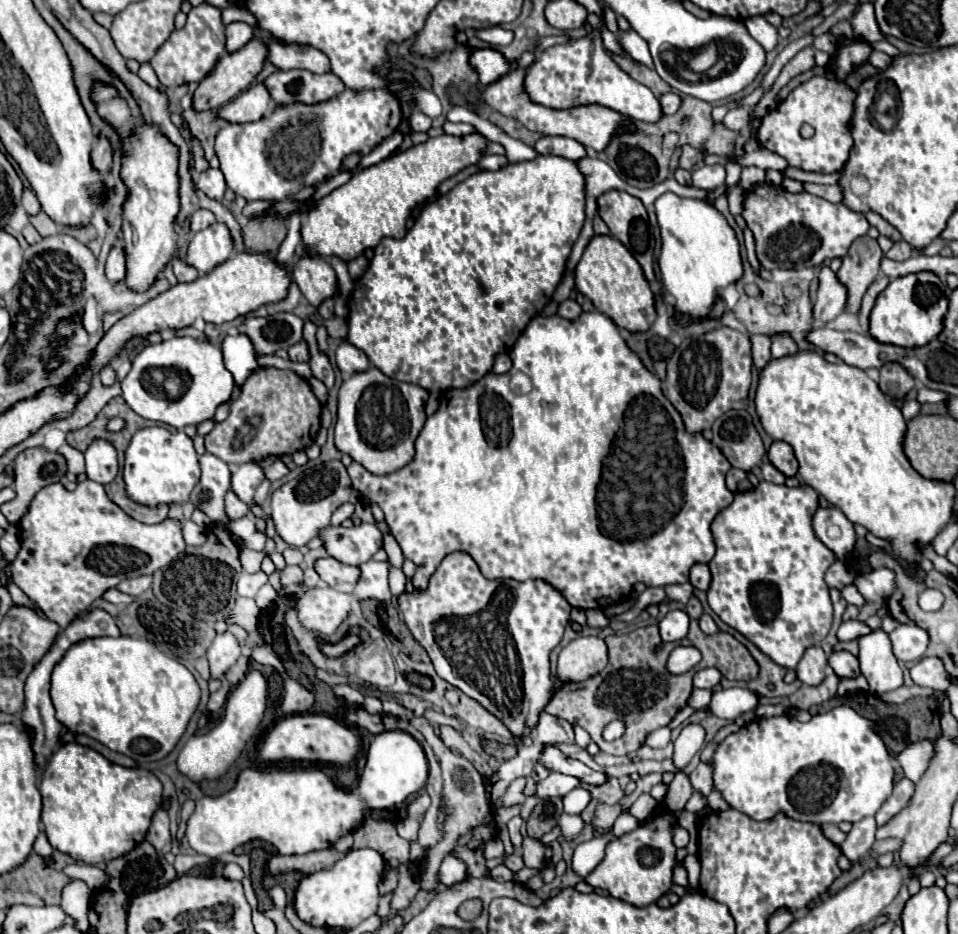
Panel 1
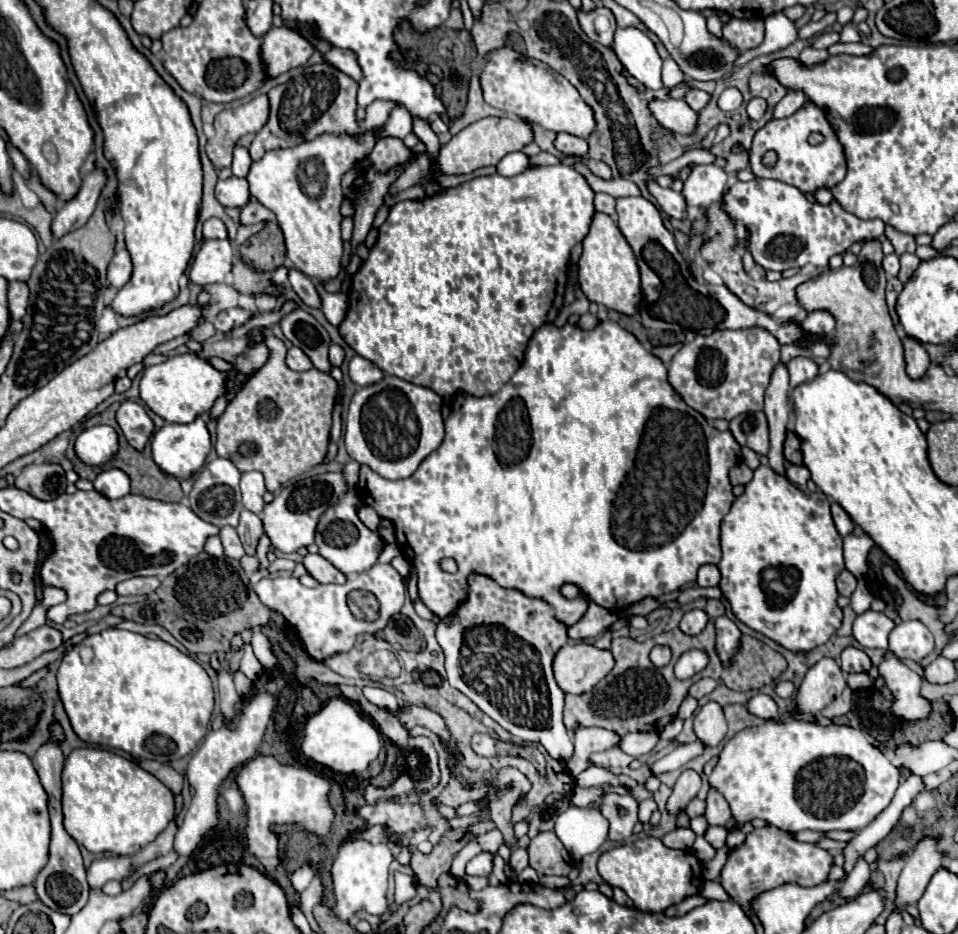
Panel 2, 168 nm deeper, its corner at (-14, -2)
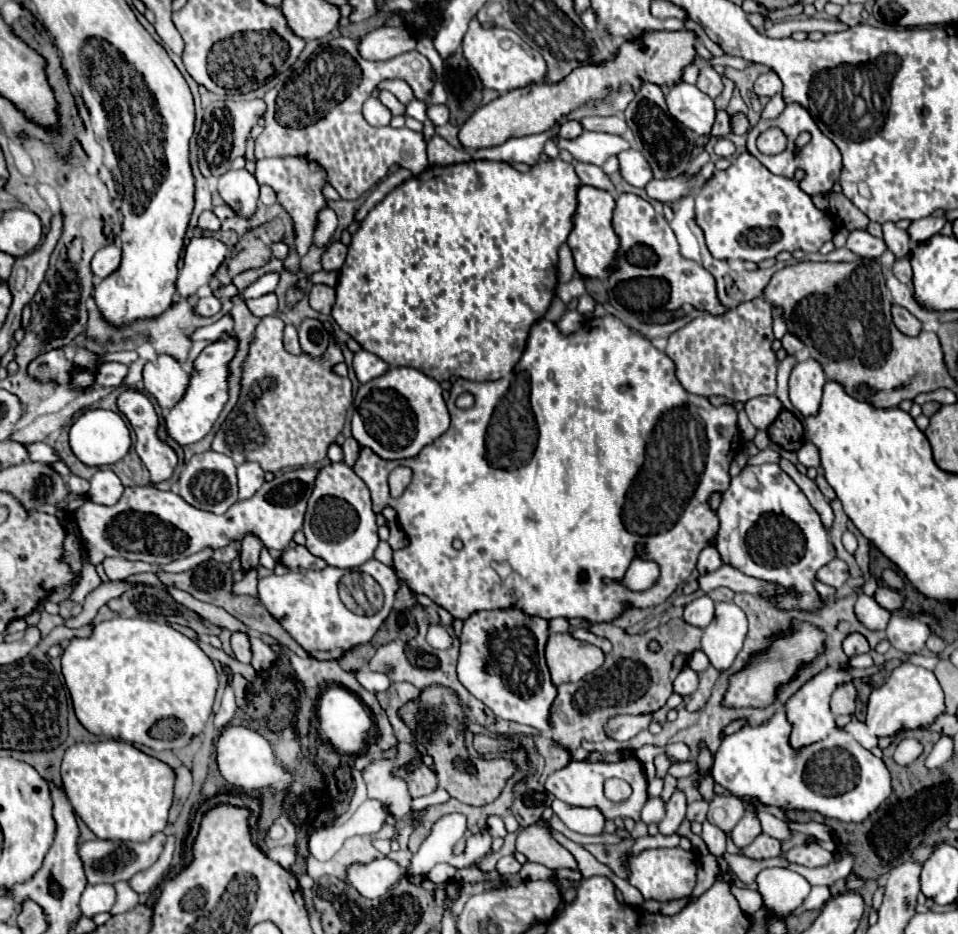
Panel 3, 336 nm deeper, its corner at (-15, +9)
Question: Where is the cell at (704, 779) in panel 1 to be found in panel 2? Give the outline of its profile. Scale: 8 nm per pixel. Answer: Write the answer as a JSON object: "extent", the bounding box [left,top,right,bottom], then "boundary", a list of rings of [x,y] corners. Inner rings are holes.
{"extent":[704,788,732,826],"boundary":[[[710,788],[708,796],[706,796],[706,814],[704,816],[710,826],[726,826],[726,822],[732,816],[726,798],[716,788]]]}

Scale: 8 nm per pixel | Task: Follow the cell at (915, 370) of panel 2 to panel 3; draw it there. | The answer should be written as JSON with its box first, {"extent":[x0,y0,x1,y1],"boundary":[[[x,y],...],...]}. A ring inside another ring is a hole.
{"extent":[891,305,921,335],"boundary":[[[893,305],[891,307],[891,315],[893,315],[893,321],[895,321],[895,327],[899,331],[903,331],[905,335],[917,335],[921,331],[921,323],[917,317],[913,317],[905,307],[899,307],[899,305]]]}

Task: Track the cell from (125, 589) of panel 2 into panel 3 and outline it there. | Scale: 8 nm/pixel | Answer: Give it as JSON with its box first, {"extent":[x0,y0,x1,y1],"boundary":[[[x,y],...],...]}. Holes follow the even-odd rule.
{"extent":[103,557,153,581],"boundary":[[[107,557],[107,561],[103,561],[105,573],[111,581],[121,581],[133,573],[145,573],[145,571],[153,571],[153,565],[143,563],[143,561],[123,561],[121,557]]]}

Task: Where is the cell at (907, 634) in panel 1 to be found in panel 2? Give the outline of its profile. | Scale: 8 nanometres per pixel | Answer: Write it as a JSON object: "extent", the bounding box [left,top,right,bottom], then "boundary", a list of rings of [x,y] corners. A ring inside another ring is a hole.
{"extent":[890,620,934,662],"boundary":[[[908,620],[908,622],[898,624],[898,626],[890,632],[890,650],[892,650],[898,658],[902,658],[902,660],[910,658],[910,660],[914,660],[914,662],[920,662],[922,658],[926,658],[926,656],[934,650],[934,636],[932,636],[932,632],[930,632],[920,620]]]}

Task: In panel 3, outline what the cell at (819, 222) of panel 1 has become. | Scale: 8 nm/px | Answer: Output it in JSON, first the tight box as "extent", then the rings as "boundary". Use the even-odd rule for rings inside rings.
{"extent":[695,153,835,261],"boundary":[[[751,153],[739,155],[733,165],[725,171],[715,171],[713,179],[703,185],[695,195],[695,221],[705,233],[705,243],[715,259],[743,259],[743,261],[763,261],[767,257],[777,257],[781,251],[805,251],[815,253],[825,241],[831,241],[835,233],[835,215],[819,211],[811,197],[803,193],[795,179],[773,175],[765,165],[761,165]]]}

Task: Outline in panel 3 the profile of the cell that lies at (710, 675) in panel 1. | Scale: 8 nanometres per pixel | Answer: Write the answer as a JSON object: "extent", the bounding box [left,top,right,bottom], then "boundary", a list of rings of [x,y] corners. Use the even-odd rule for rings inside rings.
{"extent":[673,667,697,695],"boundary":[[[683,667],[679,677],[675,677],[673,681],[673,691],[679,695],[691,695],[697,689],[697,673],[689,667]]]}

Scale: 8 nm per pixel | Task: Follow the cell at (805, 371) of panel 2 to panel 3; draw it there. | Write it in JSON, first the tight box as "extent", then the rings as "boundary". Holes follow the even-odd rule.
{"extent":[789,359,825,417],"boundary":[[[807,359],[803,363],[797,363],[789,379],[789,397],[793,407],[803,417],[811,417],[811,413],[819,411],[823,385],[825,385],[825,375],[817,361]]]}

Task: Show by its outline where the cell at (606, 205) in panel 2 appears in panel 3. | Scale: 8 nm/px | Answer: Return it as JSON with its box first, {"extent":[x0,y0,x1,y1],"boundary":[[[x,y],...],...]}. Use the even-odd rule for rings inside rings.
{"extent":[575,163,615,191],"boundary":[[[575,163],[575,173],[579,175],[581,183],[585,183],[585,185],[591,185],[591,187],[597,187],[597,189],[605,189],[605,191],[613,191],[615,189],[611,179],[597,165]]]}

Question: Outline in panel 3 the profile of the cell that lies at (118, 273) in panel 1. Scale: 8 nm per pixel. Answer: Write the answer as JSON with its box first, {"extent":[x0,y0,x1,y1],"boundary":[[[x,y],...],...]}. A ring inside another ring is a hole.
{"extent":[91,245,121,279],"boundary":[[[107,245],[93,255],[91,271],[95,277],[105,279],[119,267],[119,261],[121,261],[121,249],[117,245]]]}

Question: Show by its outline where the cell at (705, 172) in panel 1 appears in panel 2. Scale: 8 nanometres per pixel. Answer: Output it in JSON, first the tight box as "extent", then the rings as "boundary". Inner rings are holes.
{"extent":[682,166,730,206],"boundary":[[[694,166],[690,176],[684,180],[682,190],[688,206],[710,206],[720,200],[728,186],[728,178],[730,176],[720,166]]]}

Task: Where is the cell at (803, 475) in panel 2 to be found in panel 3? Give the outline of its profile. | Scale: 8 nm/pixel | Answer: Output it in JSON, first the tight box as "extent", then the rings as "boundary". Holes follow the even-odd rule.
{"extent":[797,443,819,467],"boundary":[[[803,443],[803,447],[797,451],[797,457],[805,467],[819,467],[819,449],[815,449],[811,443]]]}

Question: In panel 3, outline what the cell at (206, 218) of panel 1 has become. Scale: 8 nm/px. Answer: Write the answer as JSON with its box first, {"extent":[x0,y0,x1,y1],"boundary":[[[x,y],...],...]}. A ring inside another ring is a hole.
{"extent":[197,211,221,231],"boundary":[[[203,211],[203,213],[199,215],[197,225],[199,225],[201,229],[205,229],[205,231],[219,231],[219,229],[221,229],[221,221],[215,217],[213,211]]]}

